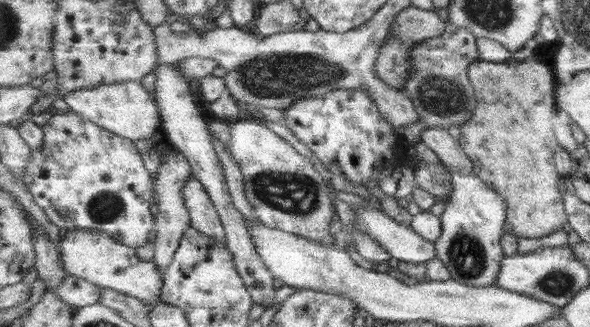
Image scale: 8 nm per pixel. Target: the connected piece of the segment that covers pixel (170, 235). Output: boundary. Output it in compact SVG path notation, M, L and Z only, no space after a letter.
M170 144L170 150L163 160L162 167L158 169L158 176L154 180L155 202L158 205L158 213L155 223L156 230L156 254L154 262L160 265L160 270L165 276L166 269L173 263L175 252L179 249L180 241L188 227L192 226L190 211L183 199L183 188L188 179L193 175L191 163L183 156L183 153Z

